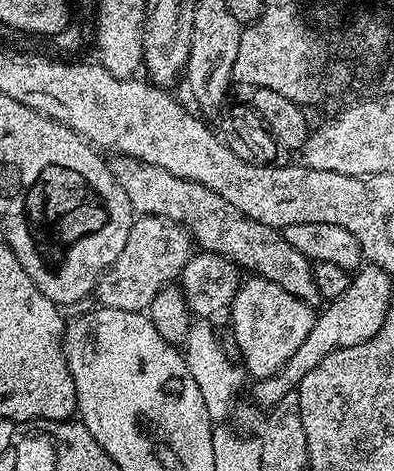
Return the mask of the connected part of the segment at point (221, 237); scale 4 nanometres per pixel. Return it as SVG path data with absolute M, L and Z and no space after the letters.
M122 155L112 156L109 164L121 191L129 195L129 203L136 214L173 219L178 225L186 227L192 242L200 250L227 257L240 270L277 283L277 287L289 291L289 295L301 299L307 305L315 307L320 304L317 283L313 283L313 262L297 251L293 243L286 241L280 230L265 223L257 223L257 219L249 219L249 215L237 211L229 199L221 199L217 191L196 181L181 179L156 165Z

